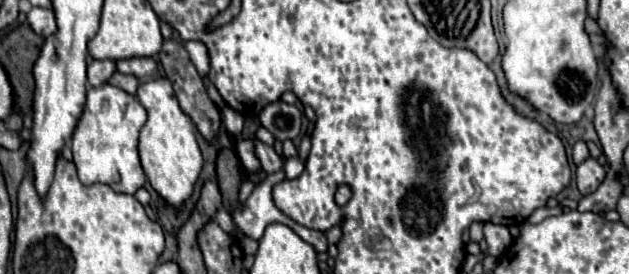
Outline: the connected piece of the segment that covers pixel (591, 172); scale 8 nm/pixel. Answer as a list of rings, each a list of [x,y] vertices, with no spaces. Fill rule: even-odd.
[[[587,158],[581,166],[577,166],[577,188],[581,194],[591,194],[605,180],[605,168],[597,164],[597,160]]]

